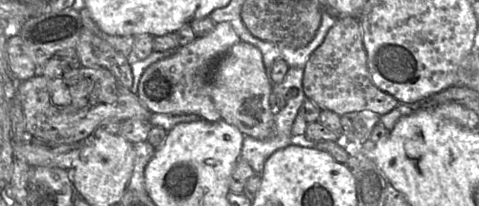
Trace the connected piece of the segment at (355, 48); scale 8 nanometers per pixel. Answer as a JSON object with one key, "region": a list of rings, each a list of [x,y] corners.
{"region":[[[339,17],[322,44],[310,55],[304,67],[303,91],[321,110],[331,110],[340,116],[364,110],[382,116],[400,104],[373,84],[367,68],[362,28],[355,17]]]}

